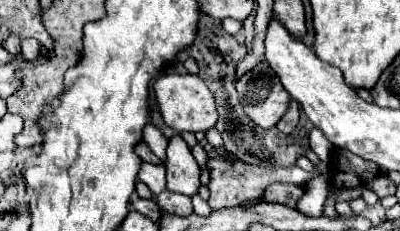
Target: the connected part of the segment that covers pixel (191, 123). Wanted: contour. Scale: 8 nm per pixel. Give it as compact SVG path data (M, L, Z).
M166 73L154 81L154 95L156 95L158 109L160 109L164 123L168 127L176 129L178 133L182 133L182 131L192 131L192 133L202 131L204 133L216 125L218 113L216 113L214 95L210 93L206 83L198 75Z

